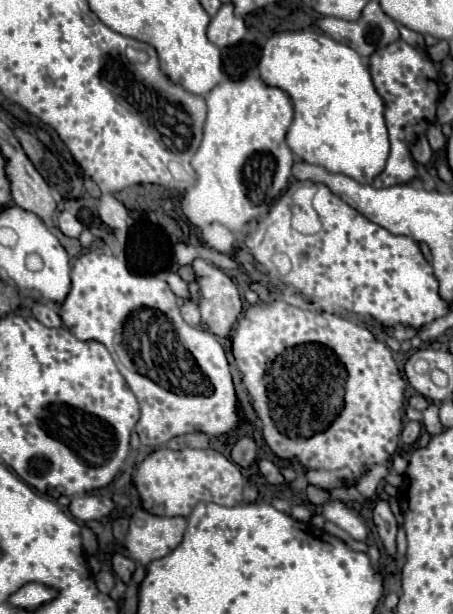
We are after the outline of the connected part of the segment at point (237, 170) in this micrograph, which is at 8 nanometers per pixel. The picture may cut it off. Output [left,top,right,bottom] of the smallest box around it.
[182,75,294,233]

